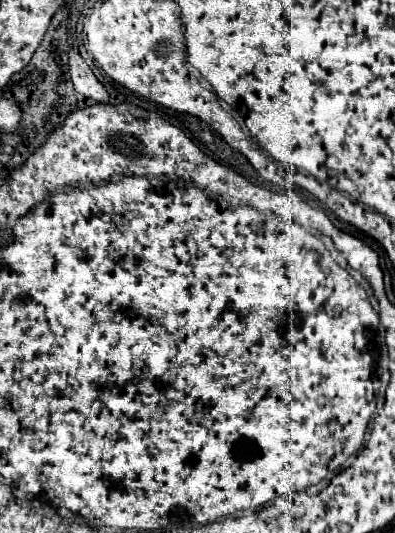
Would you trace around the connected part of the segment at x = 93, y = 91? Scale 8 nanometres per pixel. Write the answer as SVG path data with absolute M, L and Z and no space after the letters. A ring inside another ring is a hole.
M73 44L73 50L69 52L69 74L71 74L73 88L75 88L79 94L83 94L85 98L95 100L95 102L107 102L107 100L109 100L107 90L105 90L103 84L95 78L95 74L93 74L91 68L85 64L85 60L81 58L81 54L75 50L75 44Z

